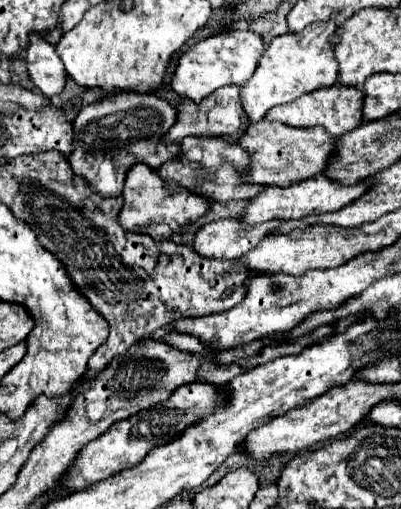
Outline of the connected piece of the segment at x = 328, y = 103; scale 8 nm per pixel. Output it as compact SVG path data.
M332 85L326 89L316 89L314 93L308 93L294 103L272 107L266 117L270 121L280 121L290 127L314 127L320 125L328 131L332 137L340 137L352 129L356 129L362 123L362 105L364 105L364 93L356 87L344 87L344 85Z

